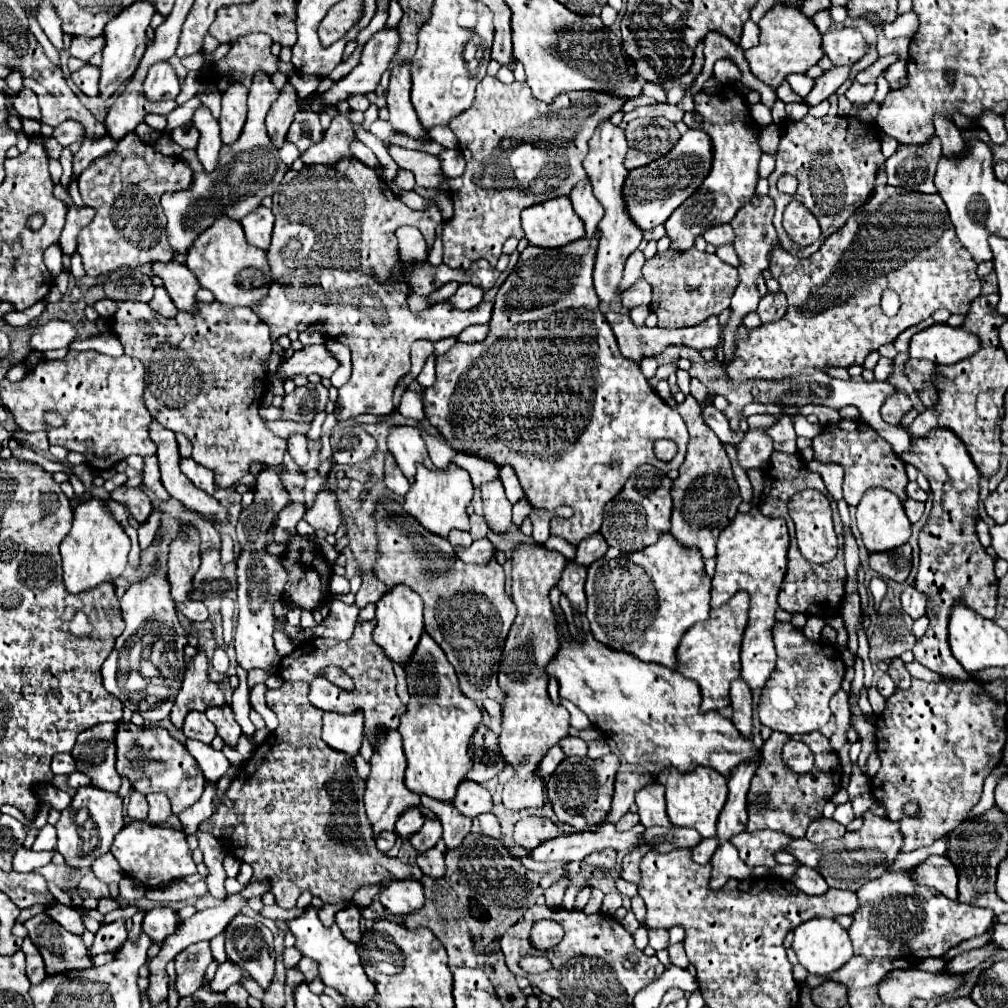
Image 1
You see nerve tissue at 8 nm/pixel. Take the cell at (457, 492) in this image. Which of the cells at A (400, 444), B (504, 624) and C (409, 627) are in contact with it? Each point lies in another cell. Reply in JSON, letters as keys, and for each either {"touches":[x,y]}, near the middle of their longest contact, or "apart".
{"A":{"touches":[416,470]},"B":{"touches":[422,524]},"C":"apart"}

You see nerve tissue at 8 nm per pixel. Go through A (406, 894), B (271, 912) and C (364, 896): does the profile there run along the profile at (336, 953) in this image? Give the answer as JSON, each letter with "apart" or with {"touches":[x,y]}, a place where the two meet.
{"A":"apart","B":{"touches":[296,917]},"C":"apart"}

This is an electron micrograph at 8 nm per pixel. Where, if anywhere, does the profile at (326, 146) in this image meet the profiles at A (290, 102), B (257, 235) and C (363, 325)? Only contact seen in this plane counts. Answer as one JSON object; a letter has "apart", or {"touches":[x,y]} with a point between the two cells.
{"A":"apart","B":"apart","C":{"touches":[328,164]}}

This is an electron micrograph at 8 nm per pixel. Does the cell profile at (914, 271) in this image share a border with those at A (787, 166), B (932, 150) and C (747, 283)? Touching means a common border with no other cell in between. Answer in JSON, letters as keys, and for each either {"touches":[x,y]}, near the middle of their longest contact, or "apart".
{"A":{"touches":[829,235]},"B":{"touches":[911,190]},"C":{"touches":[736,344]}}

